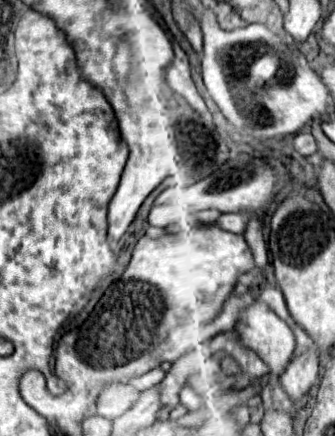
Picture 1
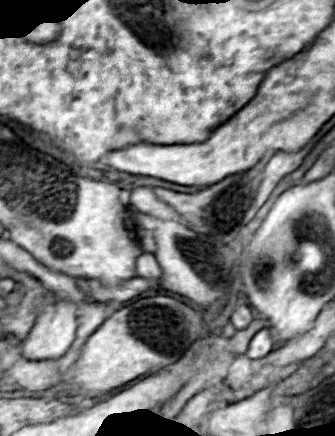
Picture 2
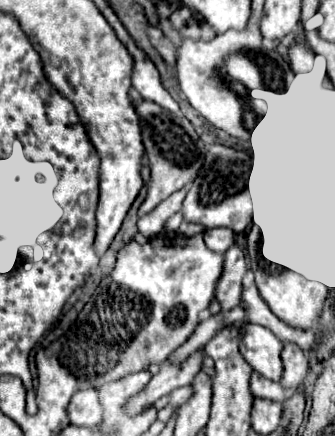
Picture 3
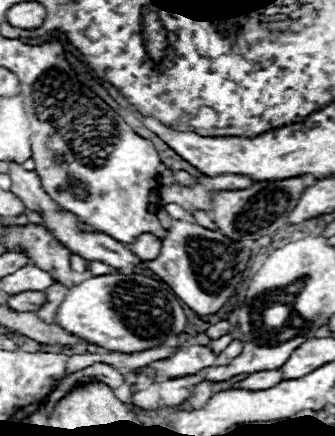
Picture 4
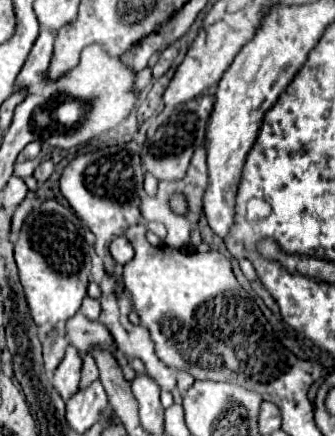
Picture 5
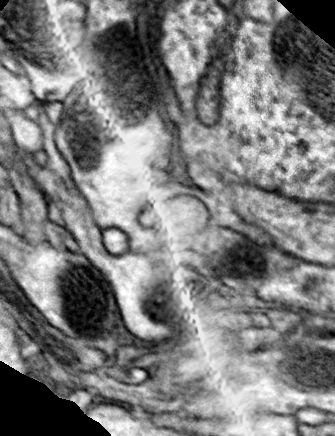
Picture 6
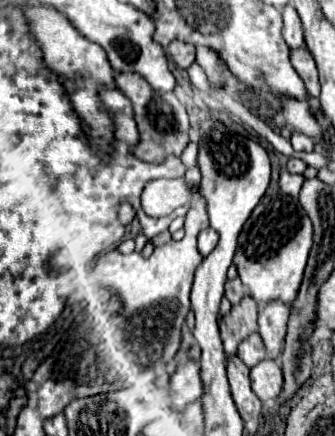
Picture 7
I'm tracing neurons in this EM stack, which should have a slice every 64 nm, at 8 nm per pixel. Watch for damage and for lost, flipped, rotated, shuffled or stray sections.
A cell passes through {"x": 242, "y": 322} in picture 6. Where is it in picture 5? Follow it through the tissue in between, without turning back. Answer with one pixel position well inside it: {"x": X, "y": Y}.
{"x": 142, "y": 80}

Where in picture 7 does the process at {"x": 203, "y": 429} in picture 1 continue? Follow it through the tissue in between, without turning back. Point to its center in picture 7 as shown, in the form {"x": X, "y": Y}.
{"x": 188, "y": 388}

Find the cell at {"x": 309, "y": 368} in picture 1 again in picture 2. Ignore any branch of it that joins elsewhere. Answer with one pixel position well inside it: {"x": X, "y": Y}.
{"x": 36, "y": 376}

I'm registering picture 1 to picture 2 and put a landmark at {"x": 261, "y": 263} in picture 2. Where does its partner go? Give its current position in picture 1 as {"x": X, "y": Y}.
{"x": 257, "y": 116}

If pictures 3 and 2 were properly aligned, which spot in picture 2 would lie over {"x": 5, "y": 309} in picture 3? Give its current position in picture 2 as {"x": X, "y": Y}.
{"x": 30, "y": 72}

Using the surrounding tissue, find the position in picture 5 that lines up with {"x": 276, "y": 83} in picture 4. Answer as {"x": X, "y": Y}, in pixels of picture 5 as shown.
{"x": 300, "y": 144}

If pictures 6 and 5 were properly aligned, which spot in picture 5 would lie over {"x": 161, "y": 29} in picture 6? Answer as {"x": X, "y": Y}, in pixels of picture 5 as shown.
{"x": 306, "y": 333}

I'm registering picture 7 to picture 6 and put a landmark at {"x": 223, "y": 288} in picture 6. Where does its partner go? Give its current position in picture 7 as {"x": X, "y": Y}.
{"x": 193, "y": 122}

